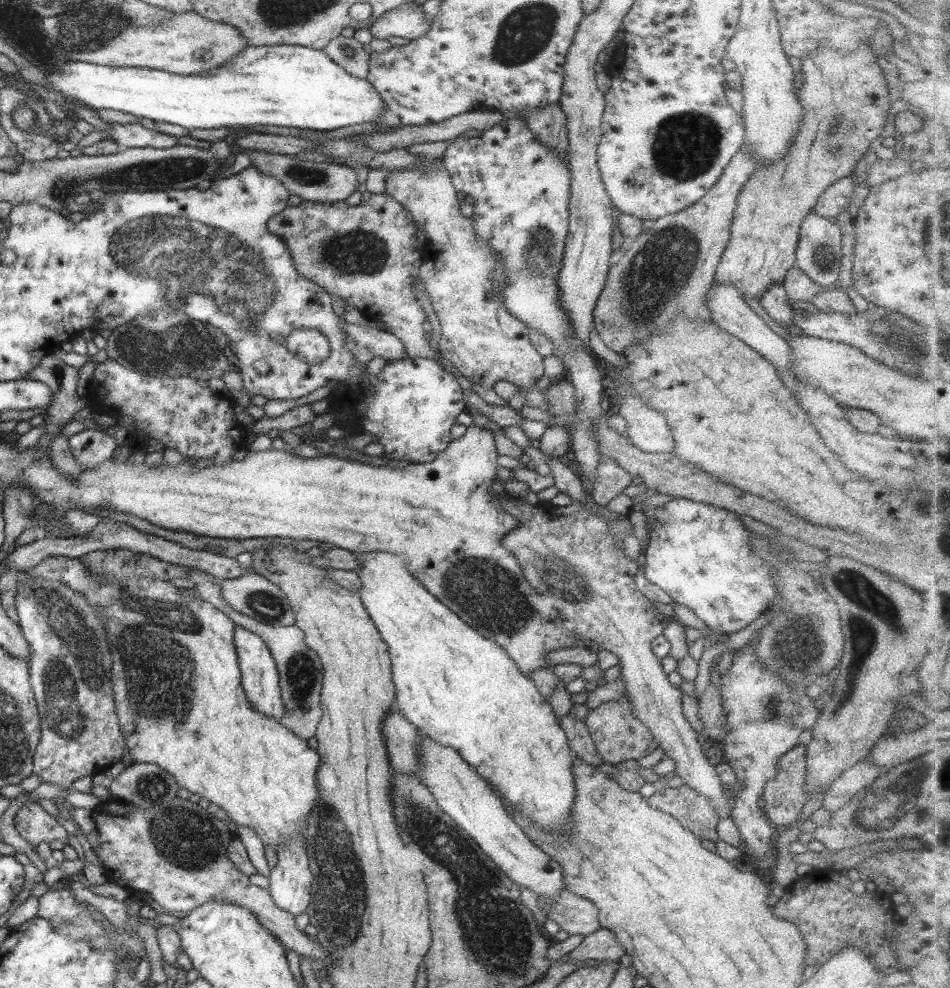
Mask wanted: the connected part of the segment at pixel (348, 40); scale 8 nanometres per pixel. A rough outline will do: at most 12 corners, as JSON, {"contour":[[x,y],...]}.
{"contour":[[354,37],[332,38],[323,51],[354,78],[366,79],[369,55]]}

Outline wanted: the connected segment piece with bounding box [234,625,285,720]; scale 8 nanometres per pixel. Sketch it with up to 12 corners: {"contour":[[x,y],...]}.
{"contour":[[237,625],[234,644],[247,701],[279,720],[279,672],[257,634]]}

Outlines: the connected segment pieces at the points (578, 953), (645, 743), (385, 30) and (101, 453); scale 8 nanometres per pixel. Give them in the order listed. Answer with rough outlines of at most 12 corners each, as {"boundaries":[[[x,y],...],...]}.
{"boundaries":[[[605,928],[586,935],[563,961],[618,961],[625,946]],[[625,692],[584,722],[604,763],[659,748]],[[406,3],[370,28],[374,38],[424,36],[433,19],[421,5]],[[84,429],[68,437],[82,468],[110,460],[116,441],[105,430]]]}

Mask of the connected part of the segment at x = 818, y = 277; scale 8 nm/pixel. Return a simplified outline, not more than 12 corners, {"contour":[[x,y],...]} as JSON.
{"contour":[[838,217],[803,218],[795,266],[822,289],[842,267]]}

